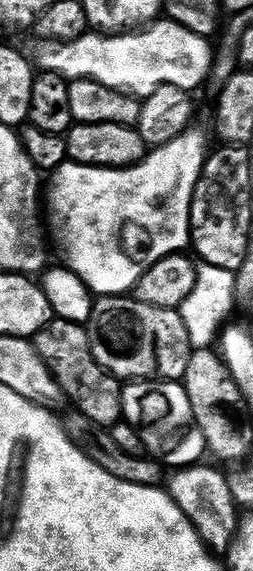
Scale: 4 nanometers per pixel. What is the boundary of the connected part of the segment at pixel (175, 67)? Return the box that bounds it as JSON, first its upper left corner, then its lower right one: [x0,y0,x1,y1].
[35,18,213,98]

